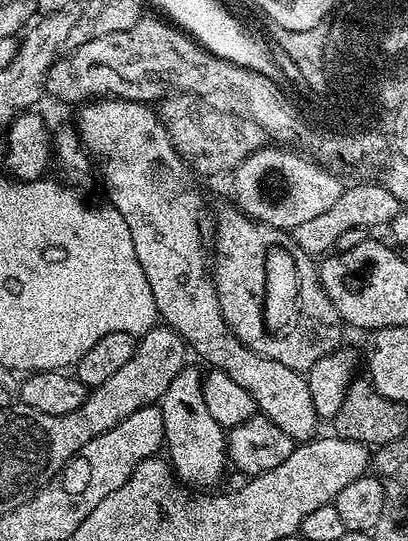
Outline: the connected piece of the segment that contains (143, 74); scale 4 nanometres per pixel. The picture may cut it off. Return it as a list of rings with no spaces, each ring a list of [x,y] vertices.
[[[144,18],[132,30],[103,34],[59,55],[46,74],[45,91],[73,106],[99,98],[158,102],[171,94],[189,94],[213,102],[233,116],[254,120],[267,137],[278,139],[275,141],[298,140],[305,134],[293,102],[278,89],[279,81],[212,54],[181,28],[157,19]]]

